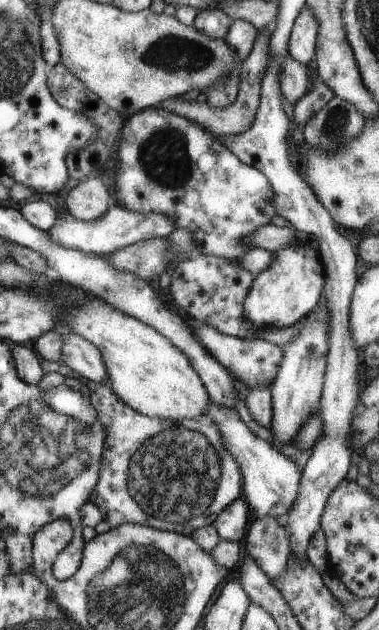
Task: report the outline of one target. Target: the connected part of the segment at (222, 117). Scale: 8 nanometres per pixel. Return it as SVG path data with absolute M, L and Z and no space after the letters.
M266 24L264 27L257 28L252 49L246 58L239 62L238 66L238 78L237 83L237 96L235 102L224 109L211 108L206 102L198 104L196 101L184 102L182 98L175 97L172 99L165 99L159 106L170 113L181 115L186 117L190 121L193 121L197 125L200 125L203 129L206 129L213 134L218 135L235 135L245 132L253 124L257 107L259 104L259 85L262 76L264 75L267 61L269 60L268 44L271 36L272 26Z

